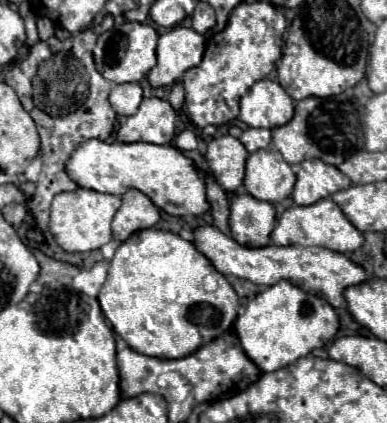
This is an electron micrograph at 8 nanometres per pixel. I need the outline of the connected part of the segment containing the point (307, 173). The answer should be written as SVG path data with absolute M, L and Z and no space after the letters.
M322 159L302 161L294 167L294 173L296 185L292 199L296 205L312 205L352 185L352 181L342 171L338 171L334 165L324 163Z

